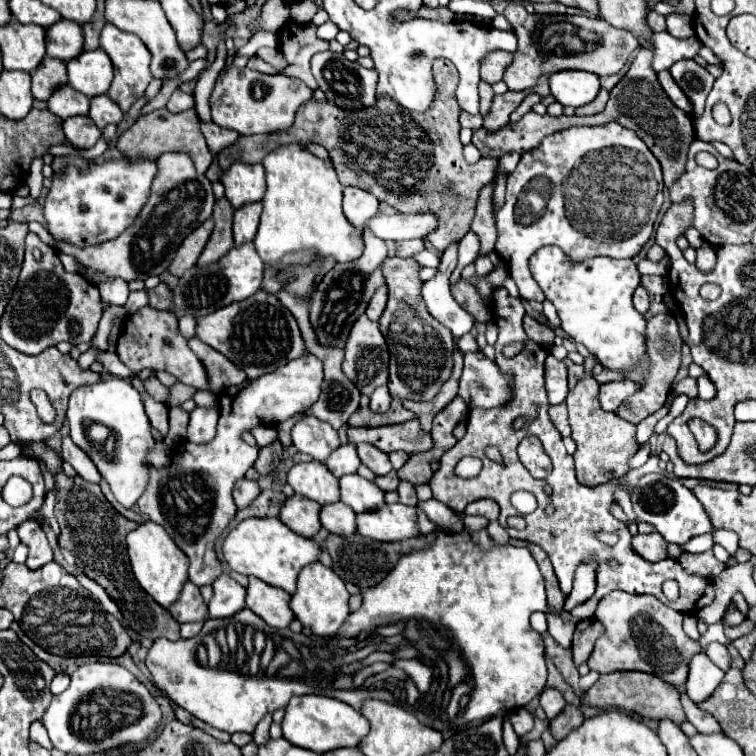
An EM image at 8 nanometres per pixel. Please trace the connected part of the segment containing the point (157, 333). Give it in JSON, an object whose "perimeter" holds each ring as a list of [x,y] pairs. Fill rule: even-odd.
{"perimeter":[[[145,306],[137,314],[127,316],[123,322],[123,336],[119,340],[117,354],[119,354],[121,362],[127,368],[131,368],[133,372],[141,372],[145,368],[149,368],[153,372],[163,370],[163,372],[173,374],[179,382],[183,382],[187,386],[193,386],[199,390],[211,390],[203,362],[189,350],[187,340],[181,336],[181,332],[177,328],[177,320],[171,312],[159,312],[159,310]],[[165,338],[169,338],[171,344],[165,344]]]}

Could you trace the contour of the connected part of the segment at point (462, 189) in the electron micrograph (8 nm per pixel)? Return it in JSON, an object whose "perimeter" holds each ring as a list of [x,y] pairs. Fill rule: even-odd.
{"perimeter":[[[437,58],[433,64],[433,80],[437,88],[429,112],[411,112],[393,100],[387,100],[387,96],[379,96],[375,108],[361,108],[359,112],[343,112],[343,108],[331,104],[327,106],[327,112],[321,112],[317,122],[309,122],[303,112],[297,112],[295,124],[289,130],[239,136],[235,144],[219,152],[219,166],[227,170],[235,160],[255,164],[277,146],[305,146],[307,142],[319,142],[329,150],[329,158],[337,168],[343,186],[367,190],[379,202],[387,202],[401,214],[435,212],[435,216],[439,216],[439,228],[429,232],[427,240],[439,254],[443,254],[451,240],[461,240],[469,232],[479,190],[493,180],[497,160],[481,158],[477,164],[465,162],[463,144],[459,140],[461,108],[455,100],[459,74],[449,60]],[[415,124],[419,124],[423,140],[431,144],[431,152],[419,152],[419,168],[415,168]]]}

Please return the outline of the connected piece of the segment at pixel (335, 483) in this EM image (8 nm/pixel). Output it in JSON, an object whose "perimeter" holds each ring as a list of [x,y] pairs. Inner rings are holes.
{"perimeter":[[[311,460],[295,464],[287,474],[287,484],[301,496],[323,504],[339,502],[339,480],[323,462]]]}

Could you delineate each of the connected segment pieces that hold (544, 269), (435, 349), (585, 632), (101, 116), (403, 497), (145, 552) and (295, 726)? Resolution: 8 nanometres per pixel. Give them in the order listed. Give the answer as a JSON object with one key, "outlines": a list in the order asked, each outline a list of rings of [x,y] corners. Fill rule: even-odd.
{"outlines":[[[[544,246],[531,256],[529,267],[545,298],[555,304],[561,328],[595,354],[605,368],[623,372],[645,356],[645,318],[631,302],[631,296],[641,282],[641,274],[633,260],[599,256],[573,262],[561,248]]],[[[389,258],[383,262],[383,276],[389,286],[389,302],[379,318],[379,328],[389,346],[389,392],[393,398],[429,402],[451,376],[453,336],[427,312],[421,300],[419,264],[413,258]]],[[[581,620],[577,624],[577,630],[575,630],[575,636],[573,636],[573,662],[575,666],[587,662],[589,654],[593,652],[593,646],[595,646],[595,640],[603,634],[603,626],[599,624],[599,620]]],[[[103,94],[103,96],[91,98],[89,116],[97,124],[97,128],[103,130],[107,124],[119,124],[123,118],[123,112],[113,100],[109,100],[109,96]]],[[[401,482],[397,492],[399,492],[399,502],[401,502],[401,504],[405,504],[405,506],[417,506],[415,502],[419,502],[419,500],[417,500],[415,488],[413,488],[409,482]]],[[[145,522],[127,534],[127,554],[129,554],[131,572],[137,578],[139,586],[149,596],[153,596],[157,604],[169,608],[179,596],[183,584],[187,582],[187,568],[189,568],[187,556],[177,548],[177,544],[169,538],[169,534],[155,522]]],[[[313,694],[291,698],[281,726],[283,726],[285,740],[289,740],[295,746],[313,750],[317,754],[325,754],[329,750],[343,748],[343,746],[357,746],[361,738],[365,738],[369,732],[369,722],[367,718],[363,718],[361,712],[335,698],[313,696]]]]}

